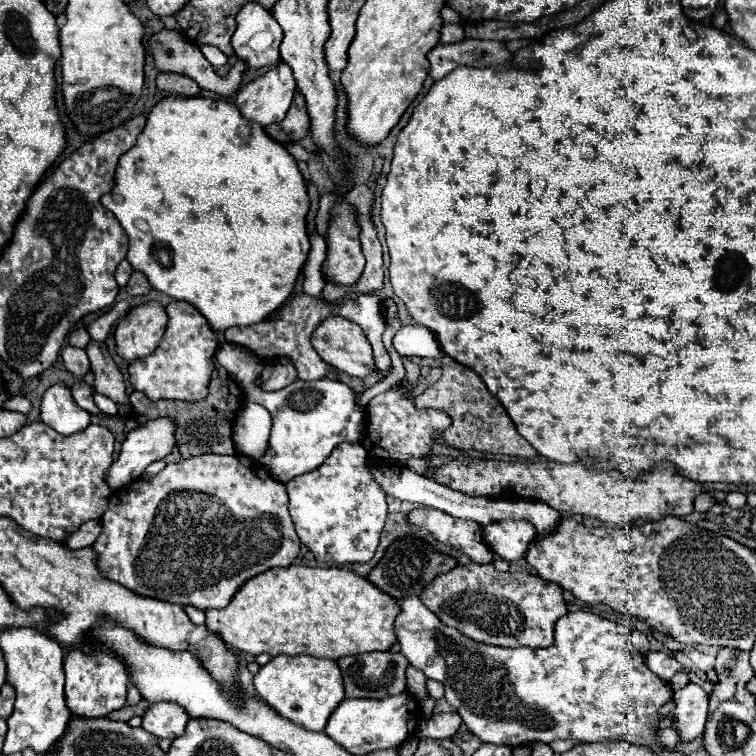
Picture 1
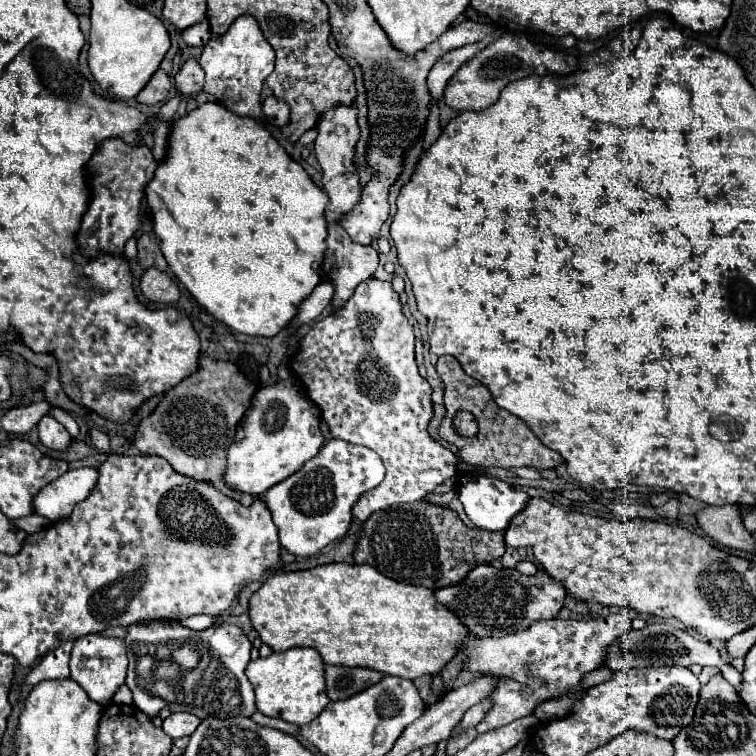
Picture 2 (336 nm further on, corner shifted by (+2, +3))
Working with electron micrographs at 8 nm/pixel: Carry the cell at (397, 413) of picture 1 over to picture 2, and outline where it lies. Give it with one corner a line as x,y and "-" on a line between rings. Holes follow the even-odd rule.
376,278
362,282
338,314
314,322
308,334
300,340
300,350
292,360
292,368
308,388
308,396
322,410
324,422
328,424
328,428
332,428
332,438
342,438
346,442
366,446
374,450
384,462
386,478
374,490
362,494
354,504
354,522
364,522
372,512
390,508
392,504
422,500
438,484
458,472
458,458
428,434
428,424
434,416
430,400
432,388
418,372
414,360
414,332
410,322
402,314
398,294
392,290
390,282

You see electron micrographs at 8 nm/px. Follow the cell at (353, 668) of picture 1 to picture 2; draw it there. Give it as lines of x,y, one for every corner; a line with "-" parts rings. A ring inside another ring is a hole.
326,666
326,694
330,700
344,700
378,684
382,678
382,672
370,668

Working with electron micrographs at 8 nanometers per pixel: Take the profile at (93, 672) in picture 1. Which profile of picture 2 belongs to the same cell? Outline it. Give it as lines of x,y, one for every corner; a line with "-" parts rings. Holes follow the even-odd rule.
90,634
78,638
72,648
70,678
78,682
86,690
90,700
94,700
100,706
112,704
114,692
118,692
118,686
126,682
126,668
128,668
128,658
122,638
104,638
100,634

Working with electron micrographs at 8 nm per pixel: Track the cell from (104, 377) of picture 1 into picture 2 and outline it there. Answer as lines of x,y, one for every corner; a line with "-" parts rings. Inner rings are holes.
210,356
200,358
202,366
198,368
198,372
164,394
160,404
150,414
150,422
140,422
138,432
134,436
134,444
142,454
162,456
180,474
186,474
196,480
208,480
226,496
238,500
244,506
250,506
254,496
242,494
240,490
230,490
224,480
224,470
226,450
230,448
230,442
234,442
238,422
250,408
250,400
256,392
256,386
238,370
236,364

